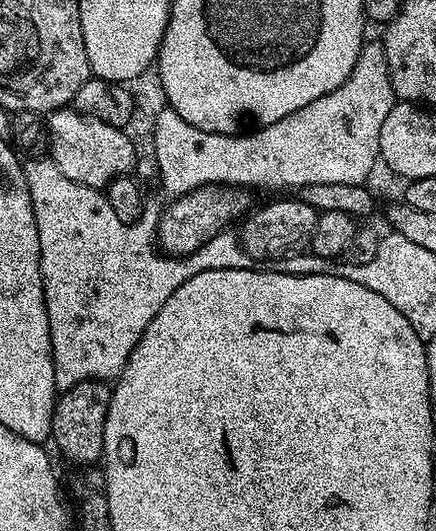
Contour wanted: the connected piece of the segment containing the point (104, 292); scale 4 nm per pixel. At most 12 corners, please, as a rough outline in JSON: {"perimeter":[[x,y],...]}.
{"perimeter":[[22,165],[57,390],[119,377],[162,303],[253,268],[232,231],[174,257],[136,229],[52,225]]}

